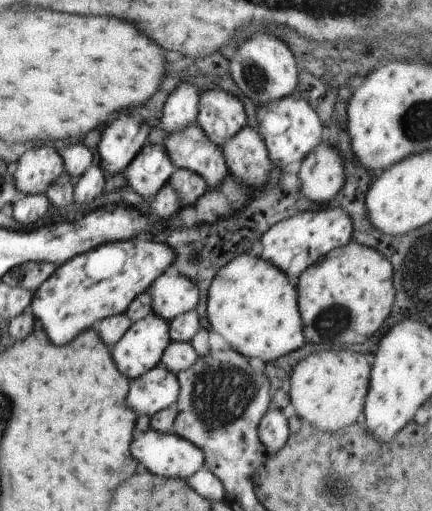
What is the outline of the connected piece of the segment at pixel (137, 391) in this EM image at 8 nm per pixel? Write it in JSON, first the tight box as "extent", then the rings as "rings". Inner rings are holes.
{"extent":[129,362,179,418],"rings":[[[160,362],[140,377],[131,379],[129,406],[137,412],[137,417],[146,414],[151,418],[156,412],[175,403],[179,393],[176,374]]]}

